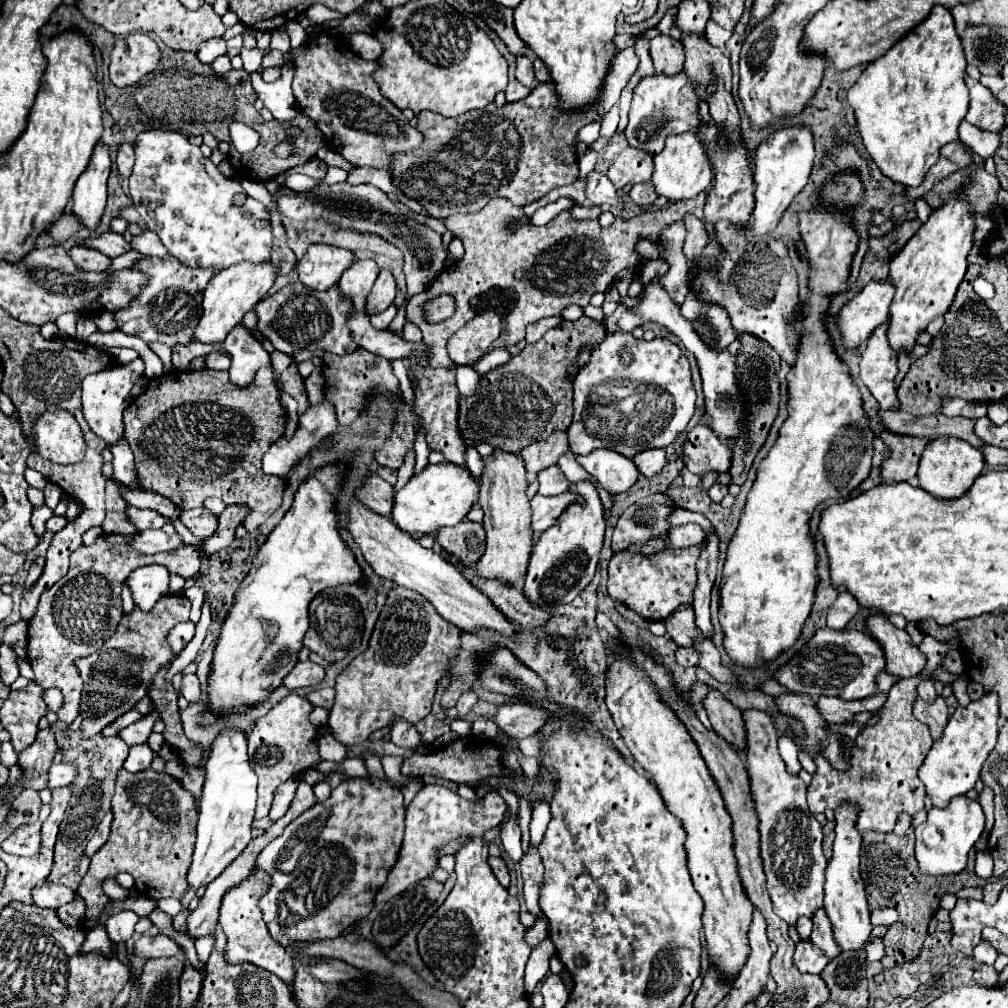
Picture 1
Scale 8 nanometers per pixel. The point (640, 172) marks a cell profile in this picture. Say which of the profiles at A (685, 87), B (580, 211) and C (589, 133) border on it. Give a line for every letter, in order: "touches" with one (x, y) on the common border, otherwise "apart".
A: touches (641, 149)
B: apart
C: apart

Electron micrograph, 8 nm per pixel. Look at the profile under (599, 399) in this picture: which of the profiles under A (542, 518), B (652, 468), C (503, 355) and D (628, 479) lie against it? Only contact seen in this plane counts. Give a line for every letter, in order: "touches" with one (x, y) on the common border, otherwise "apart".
A: apart
B: touches (647, 450)
C: apart
D: touches (607, 449)

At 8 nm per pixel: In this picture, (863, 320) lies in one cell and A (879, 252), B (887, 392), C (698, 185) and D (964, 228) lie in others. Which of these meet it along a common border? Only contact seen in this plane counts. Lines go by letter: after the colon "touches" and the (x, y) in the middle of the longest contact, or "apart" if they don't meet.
A: touches (875, 279)
B: touches (873, 330)
C: apart
D: touches (892, 299)

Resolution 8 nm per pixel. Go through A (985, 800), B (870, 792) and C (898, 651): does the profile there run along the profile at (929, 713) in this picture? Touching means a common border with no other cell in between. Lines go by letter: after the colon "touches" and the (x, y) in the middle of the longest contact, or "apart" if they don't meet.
A: apart
B: touches (921, 721)
C: apart

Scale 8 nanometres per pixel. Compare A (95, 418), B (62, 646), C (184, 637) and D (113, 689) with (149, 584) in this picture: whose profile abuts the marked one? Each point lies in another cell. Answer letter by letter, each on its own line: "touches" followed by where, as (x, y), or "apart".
A: apart
B: touches (146, 565)
C: apart
D: touches (154, 605)

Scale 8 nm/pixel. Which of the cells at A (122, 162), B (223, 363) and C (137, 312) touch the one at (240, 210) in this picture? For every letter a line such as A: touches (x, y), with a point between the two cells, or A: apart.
A: touches (132, 162)
B: apart
C: touches (189, 264)

